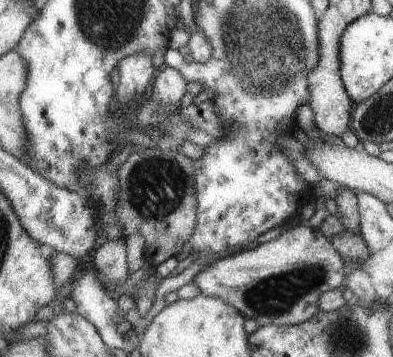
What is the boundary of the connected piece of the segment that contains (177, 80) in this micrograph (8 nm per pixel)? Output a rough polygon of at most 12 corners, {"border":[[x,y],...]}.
{"border":[[165,67],[151,97],[161,103],[189,101],[187,77]]}

